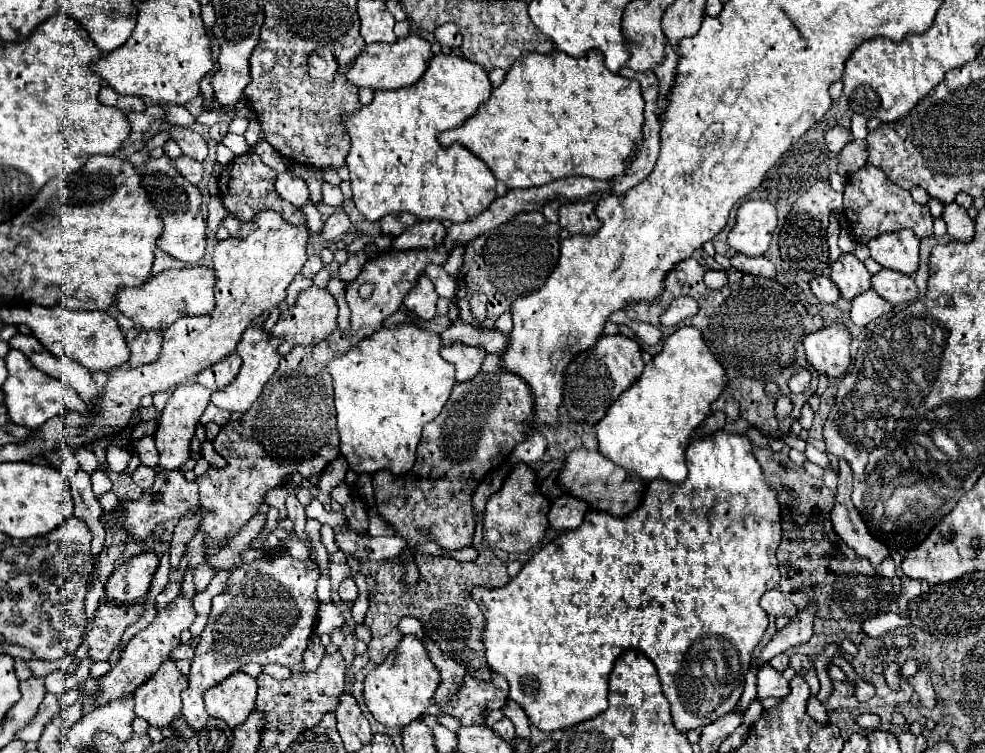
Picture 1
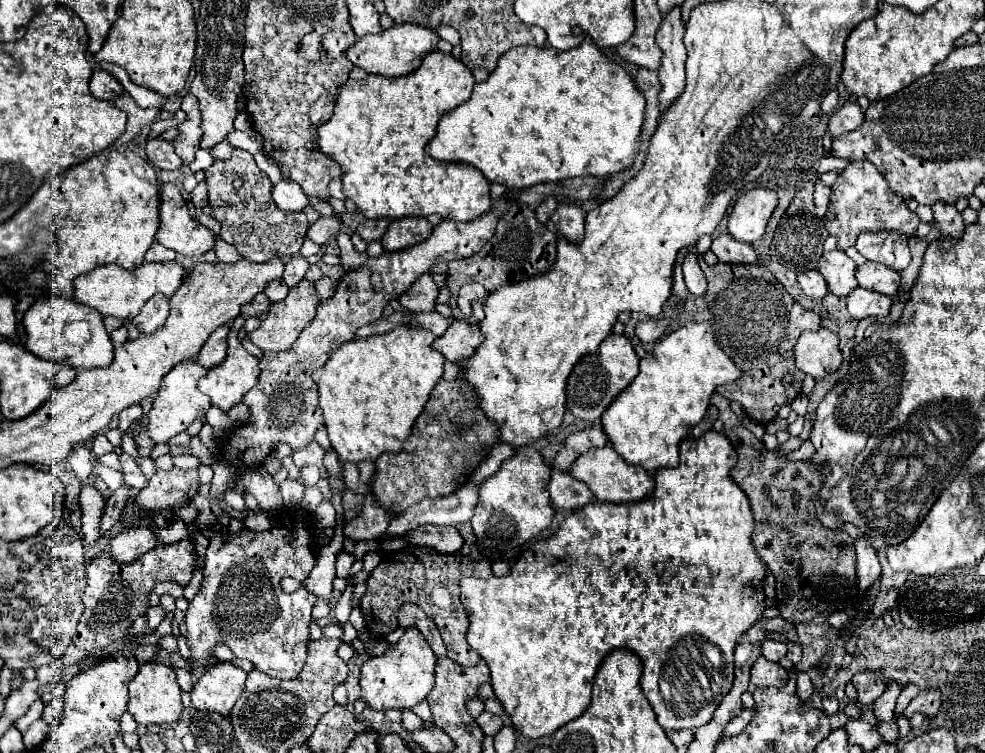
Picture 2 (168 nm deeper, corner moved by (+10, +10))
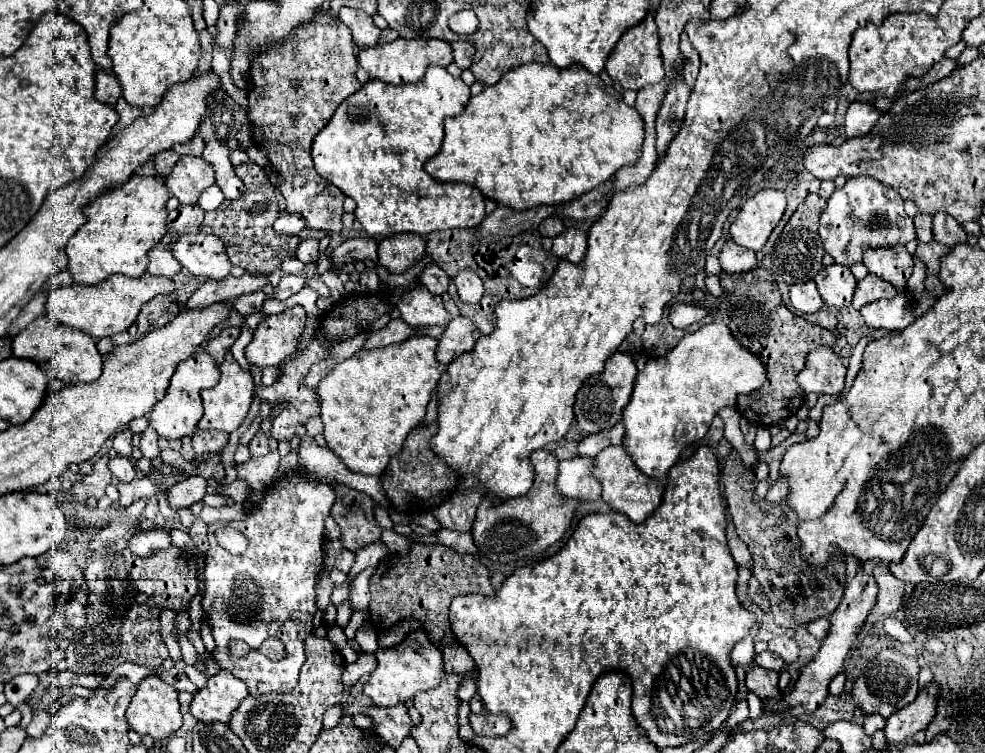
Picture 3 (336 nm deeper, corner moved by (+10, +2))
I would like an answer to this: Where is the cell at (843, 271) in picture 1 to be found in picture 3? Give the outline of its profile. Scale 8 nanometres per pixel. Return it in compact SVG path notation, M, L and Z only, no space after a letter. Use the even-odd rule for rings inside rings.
M824 266L820 268L814 282L818 284L818 292L828 308L842 308L852 302L856 278L848 266Z

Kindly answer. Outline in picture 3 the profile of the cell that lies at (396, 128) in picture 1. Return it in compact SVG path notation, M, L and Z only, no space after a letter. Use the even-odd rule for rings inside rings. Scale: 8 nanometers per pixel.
M432 64L418 84L394 86L382 80L370 80L358 92L348 96L338 106L330 122L316 134L312 140L312 160L316 172L356 202L358 208L354 210L354 216L360 220L368 236L378 240L398 232L414 232L426 236L434 230L478 226L484 220L484 196L478 192L478 188L470 188L462 182L442 184L424 170L424 162L440 150L444 138L442 120L462 114L468 100L470 86L466 86L460 78L454 78L446 68Z

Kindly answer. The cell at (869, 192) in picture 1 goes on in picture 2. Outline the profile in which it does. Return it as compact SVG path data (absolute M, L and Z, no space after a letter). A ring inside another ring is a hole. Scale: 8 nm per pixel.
M866 160L848 162L838 180L832 186L828 206L834 210L834 220L826 222L826 230L830 236L838 238L838 250L846 250L854 246L860 232L880 232L880 230L896 230L906 236L914 234L920 220L916 212L910 212L900 196L890 192L884 176L874 168L874 164Z

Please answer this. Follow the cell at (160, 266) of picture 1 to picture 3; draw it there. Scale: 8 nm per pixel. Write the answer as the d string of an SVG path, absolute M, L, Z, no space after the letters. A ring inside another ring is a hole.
M154 246L148 252L148 274L152 276L166 276L172 278L174 274L180 272L180 262L170 254L170 250L162 248L162 246Z

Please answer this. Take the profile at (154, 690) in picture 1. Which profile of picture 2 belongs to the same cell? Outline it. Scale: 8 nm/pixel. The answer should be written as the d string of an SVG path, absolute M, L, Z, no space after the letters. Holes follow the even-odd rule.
M146 662L140 666L138 676L130 682L130 700L128 700L128 712L138 724L172 724L182 714L182 692L176 682L176 674L172 668L164 664Z

